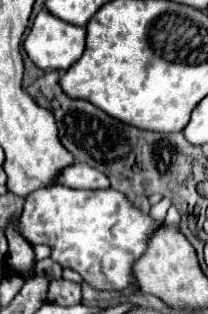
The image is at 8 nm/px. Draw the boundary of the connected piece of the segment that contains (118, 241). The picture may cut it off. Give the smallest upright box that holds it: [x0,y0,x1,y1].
[21,185,165,291]

